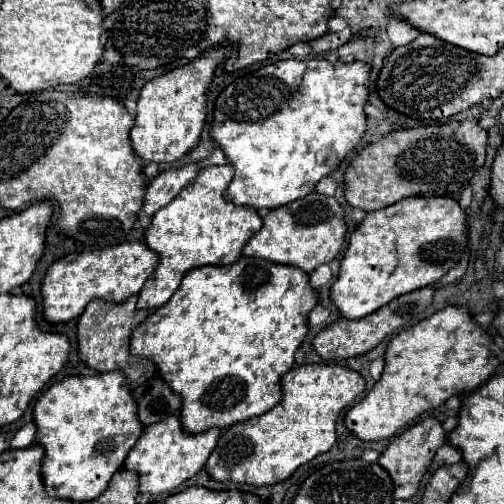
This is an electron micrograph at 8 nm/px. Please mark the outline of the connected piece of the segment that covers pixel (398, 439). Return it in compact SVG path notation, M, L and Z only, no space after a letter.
M426 417L418 423L414 423L412 427L408 427L404 433L396 435L394 441L390 441L390 445L382 451L378 465L382 465L392 481L394 481L394 495L396 499L410 499L416 491L418 491L418 483L426 471L426 467L430 465L436 449L446 443L446 433L440 425L440 421L436 421L434 417Z

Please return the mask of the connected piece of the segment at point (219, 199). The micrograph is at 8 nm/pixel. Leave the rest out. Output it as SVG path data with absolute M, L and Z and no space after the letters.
M230 165L202 169L166 207L154 213L144 243L158 253L158 267L138 293L138 309L158 309L178 289L182 277L202 265L230 265L240 259L246 241L258 233L262 219L254 209L228 203L222 193L234 177Z

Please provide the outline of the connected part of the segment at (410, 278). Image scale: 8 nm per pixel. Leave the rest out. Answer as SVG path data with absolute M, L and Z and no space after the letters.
M410 197L402 199L386 209L372 211L364 221L352 231L348 249L340 259L338 279L330 287L330 299L334 301L338 313L346 319L362 319L376 309L384 307L392 299L422 289L440 277L444 277L460 259L460 251L466 247L466 213L460 209L458 201L450 197Z

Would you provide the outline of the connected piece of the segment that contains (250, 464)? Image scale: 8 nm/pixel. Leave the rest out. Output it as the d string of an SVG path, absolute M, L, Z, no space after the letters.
M312 363L290 369L280 379L282 399L268 413L240 421L224 429L218 445L206 461L206 471L214 481L248 483L256 487L286 481L300 465L326 453L336 441L336 419L340 411L356 401L366 381L360 373L340 365Z

